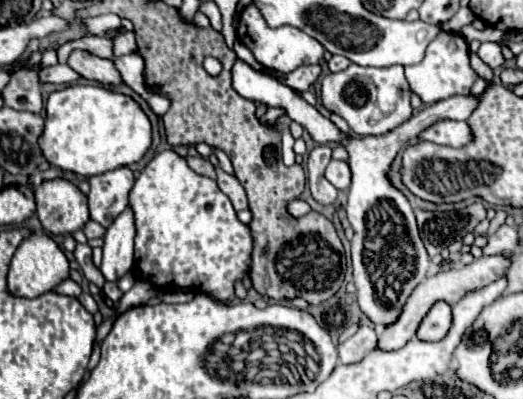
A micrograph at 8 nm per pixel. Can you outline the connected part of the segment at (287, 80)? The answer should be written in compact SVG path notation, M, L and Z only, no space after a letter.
M314 64L314 66L298 66L294 72L288 72L288 74L282 74L282 76L274 76L276 80L280 80L282 84L294 88L294 90L308 90L312 86L312 82L318 78L320 74L320 66Z

